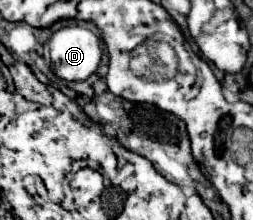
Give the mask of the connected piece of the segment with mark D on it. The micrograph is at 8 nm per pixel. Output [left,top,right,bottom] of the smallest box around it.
[48,26,102,80]

